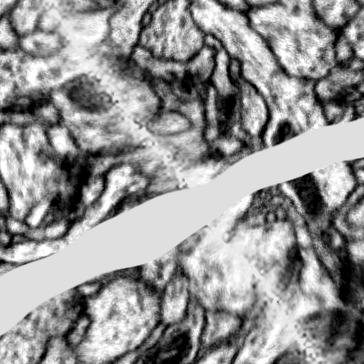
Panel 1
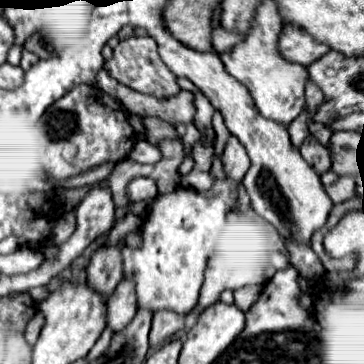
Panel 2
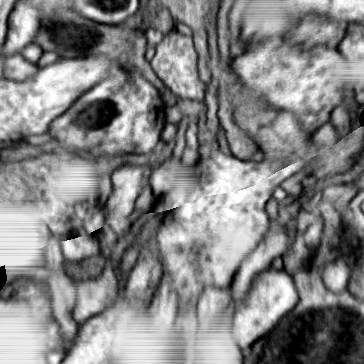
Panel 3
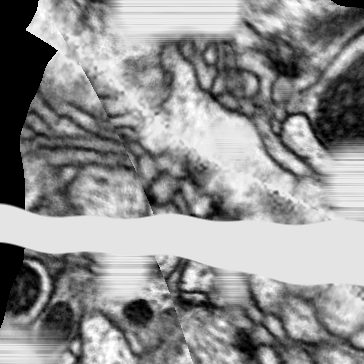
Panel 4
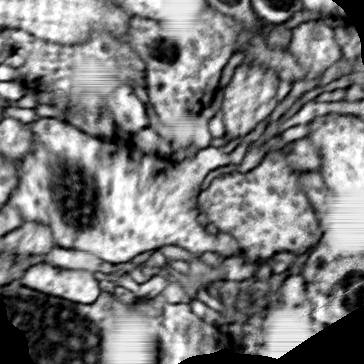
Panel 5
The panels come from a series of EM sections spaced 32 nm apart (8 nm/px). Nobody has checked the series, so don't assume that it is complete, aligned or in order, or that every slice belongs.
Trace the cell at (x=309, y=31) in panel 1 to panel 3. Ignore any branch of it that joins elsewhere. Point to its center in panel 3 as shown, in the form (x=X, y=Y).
(x=313, y=80)

